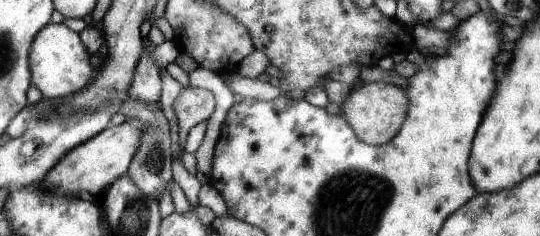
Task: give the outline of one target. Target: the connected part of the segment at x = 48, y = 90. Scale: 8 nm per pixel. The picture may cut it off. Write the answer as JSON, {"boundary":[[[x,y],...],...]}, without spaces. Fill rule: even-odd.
{"boundary":[[[65,23],[49,24],[35,38],[30,51],[30,66],[33,83],[45,98],[63,99],[76,94],[91,84],[97,68],[91,63],[91,52],[87,49],[80,32],[69,29]]]}

